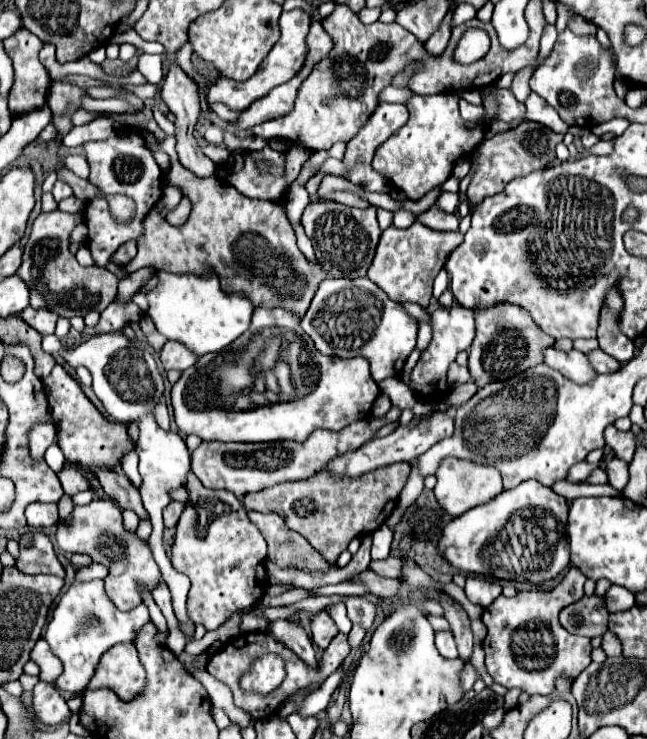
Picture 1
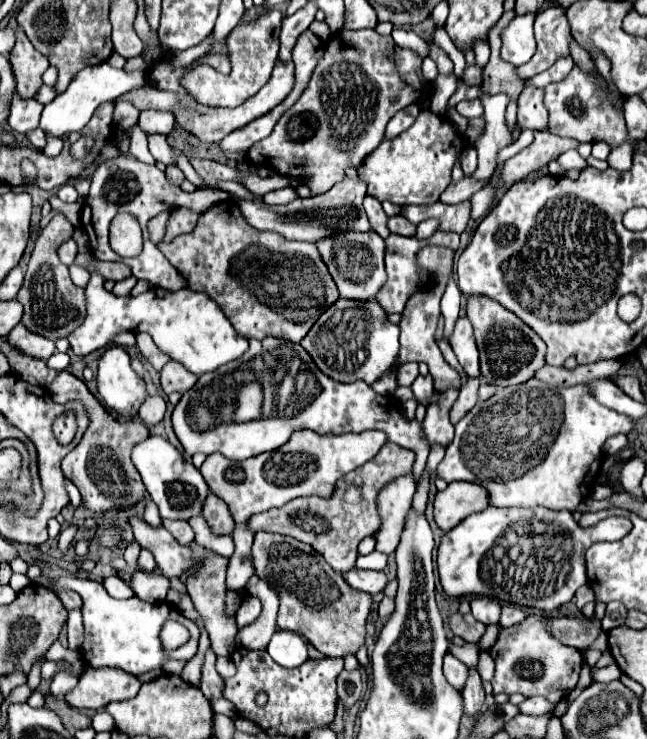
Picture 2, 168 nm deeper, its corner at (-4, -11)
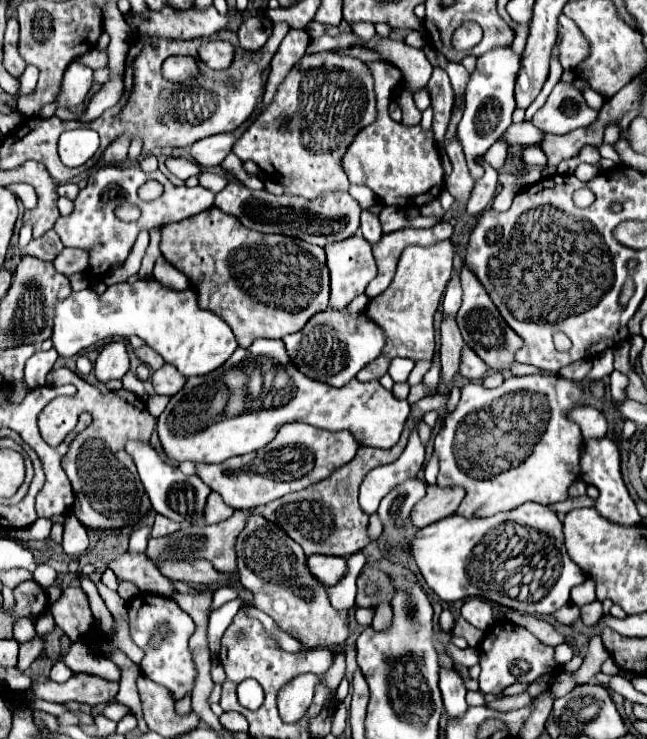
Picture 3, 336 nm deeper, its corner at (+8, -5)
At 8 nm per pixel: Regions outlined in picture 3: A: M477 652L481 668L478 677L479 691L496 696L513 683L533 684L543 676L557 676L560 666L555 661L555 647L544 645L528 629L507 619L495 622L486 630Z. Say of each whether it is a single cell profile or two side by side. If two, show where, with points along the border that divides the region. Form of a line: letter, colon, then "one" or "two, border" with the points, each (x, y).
A: one

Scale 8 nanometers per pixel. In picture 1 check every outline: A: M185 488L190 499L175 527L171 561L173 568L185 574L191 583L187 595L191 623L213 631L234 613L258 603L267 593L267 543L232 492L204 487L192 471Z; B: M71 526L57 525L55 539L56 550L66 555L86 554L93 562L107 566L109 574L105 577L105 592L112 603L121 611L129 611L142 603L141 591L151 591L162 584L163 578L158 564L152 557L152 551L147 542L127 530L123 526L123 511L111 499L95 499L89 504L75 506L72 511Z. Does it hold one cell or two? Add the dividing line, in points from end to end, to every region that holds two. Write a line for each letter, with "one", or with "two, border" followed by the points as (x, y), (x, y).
A: one
B: one

